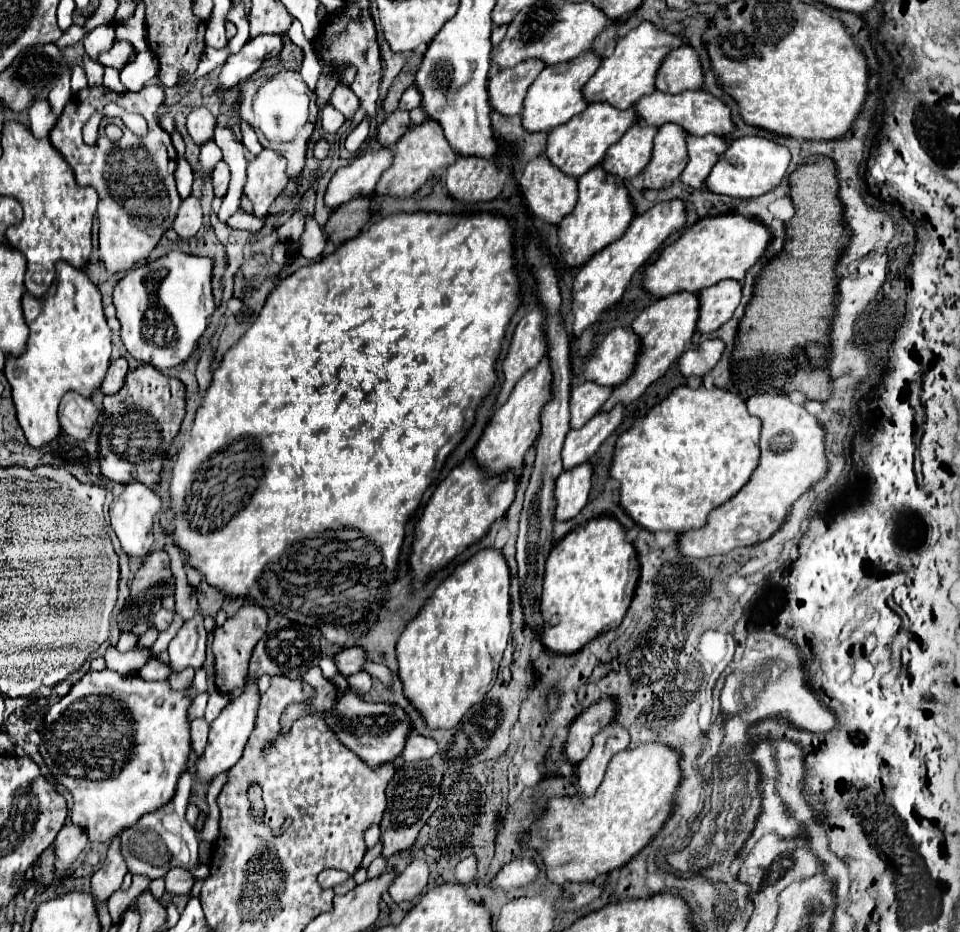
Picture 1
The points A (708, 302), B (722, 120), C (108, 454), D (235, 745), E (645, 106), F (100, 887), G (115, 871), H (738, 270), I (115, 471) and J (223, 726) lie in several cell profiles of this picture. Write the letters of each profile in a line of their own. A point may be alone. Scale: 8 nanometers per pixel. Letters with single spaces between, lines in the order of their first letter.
A
B E
C I
D J
F G
H

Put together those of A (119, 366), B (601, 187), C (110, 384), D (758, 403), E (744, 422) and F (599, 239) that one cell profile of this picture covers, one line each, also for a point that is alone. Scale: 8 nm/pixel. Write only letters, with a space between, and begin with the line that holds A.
A C
B F
D
E

